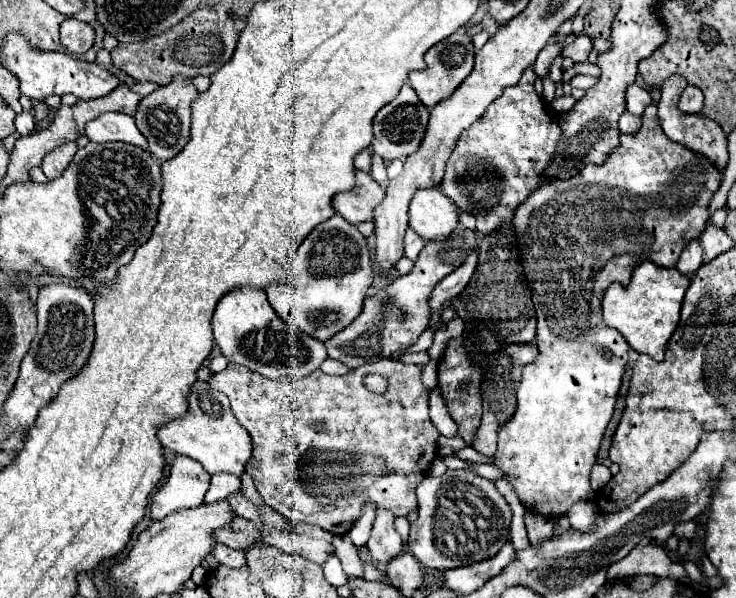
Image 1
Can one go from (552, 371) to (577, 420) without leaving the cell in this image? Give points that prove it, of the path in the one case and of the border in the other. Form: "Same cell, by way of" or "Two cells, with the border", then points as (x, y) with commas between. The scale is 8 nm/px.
Same cell, by way of (560, 397)

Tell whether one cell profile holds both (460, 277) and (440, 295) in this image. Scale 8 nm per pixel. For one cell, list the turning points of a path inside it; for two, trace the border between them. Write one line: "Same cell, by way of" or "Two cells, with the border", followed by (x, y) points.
Same cell, by way of (460, 286), (441, 295)

